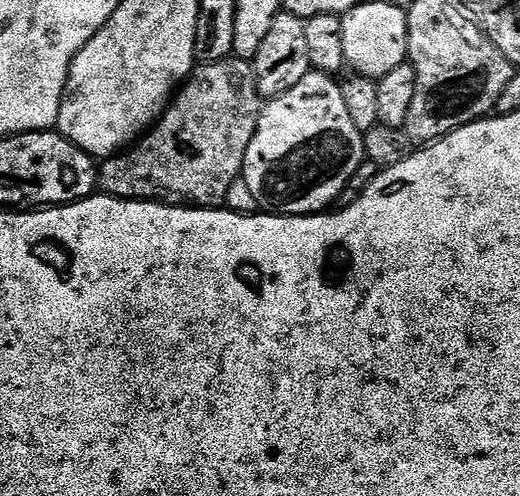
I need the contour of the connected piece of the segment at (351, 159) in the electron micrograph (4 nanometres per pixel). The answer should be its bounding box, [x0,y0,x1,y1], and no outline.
[241,72,365,216]

